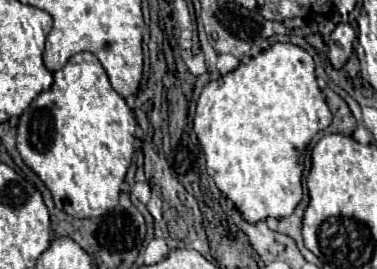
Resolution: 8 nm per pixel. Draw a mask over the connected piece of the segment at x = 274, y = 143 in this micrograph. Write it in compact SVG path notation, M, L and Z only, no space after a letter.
M276 43L258 57L240 63L232 73L210 81L198 99L194 133L206 155L208 175L224 197L228 197L246 221L264 221L268 217L288 217L302 201L304 153L312 137L332 123L332 113L316 83L314 59L292 43Z

